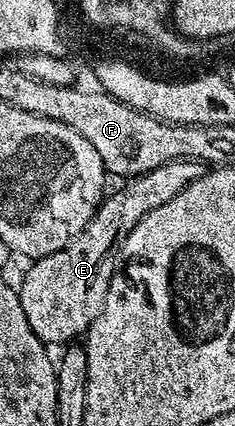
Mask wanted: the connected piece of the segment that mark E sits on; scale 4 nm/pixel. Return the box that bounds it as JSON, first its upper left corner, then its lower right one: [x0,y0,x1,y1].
[18,159,203,346]

